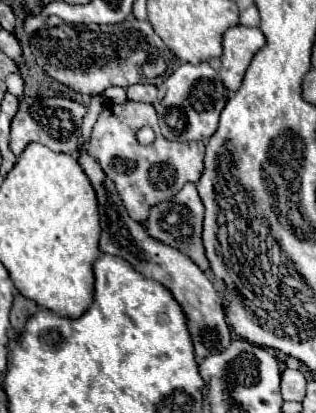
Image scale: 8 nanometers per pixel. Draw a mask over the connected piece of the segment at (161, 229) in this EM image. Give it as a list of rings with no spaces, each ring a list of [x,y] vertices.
[[[186,183],[178,195],[174,195],[168,201],[162,201],[160,205],[156,205],[150,211],[150,217],[146,221],[146,231],[154,239],[168,243],[172,247],[178,247],[184,255],[190,255],[190,259],[194,259],[194,263],[198,263],[198,267],[202,267],[212,277],[210,267],[206,263],[206,255],[202,251],[202,237],[200,237],[202,235],[202,217],[204,217],[204,205],[198,195],[198,189],[194,183]]]

